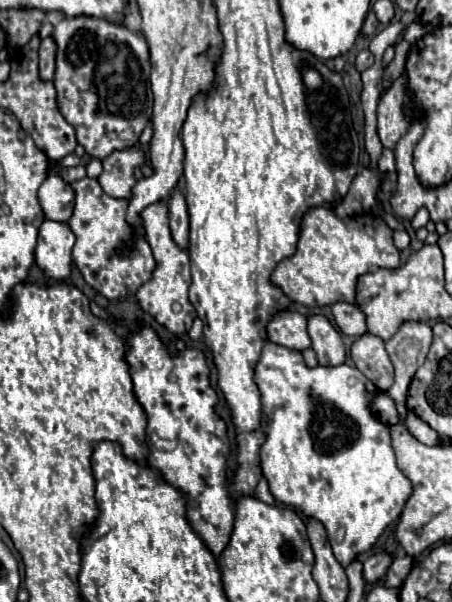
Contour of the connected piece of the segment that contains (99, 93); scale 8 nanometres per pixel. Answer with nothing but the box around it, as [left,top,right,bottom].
[51,17,153,159]

